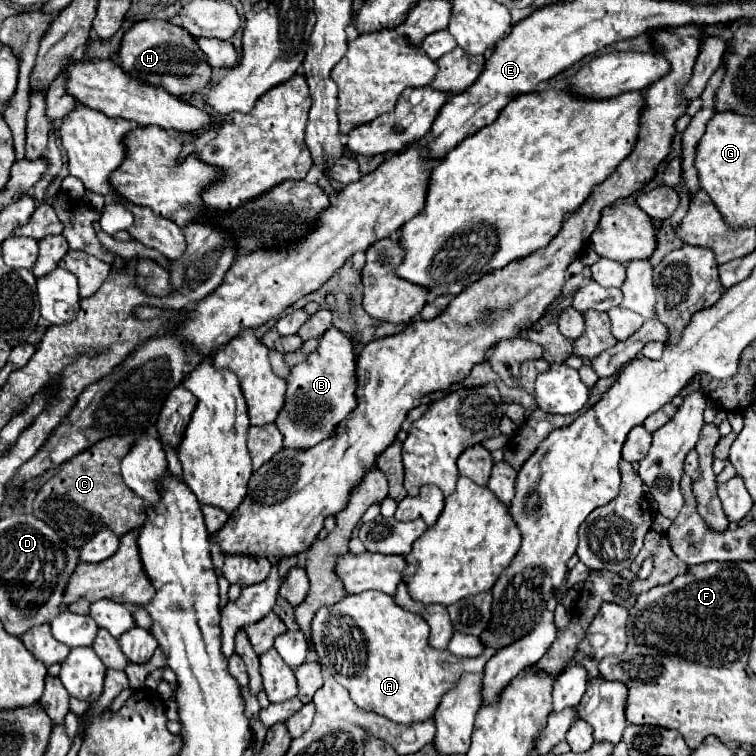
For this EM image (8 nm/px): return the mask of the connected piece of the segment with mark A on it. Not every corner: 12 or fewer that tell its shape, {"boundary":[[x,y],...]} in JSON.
{"boundary":[[384,592],[312,618],[320,664],[362,710],[398,724],[494,654],[428,644]]}

